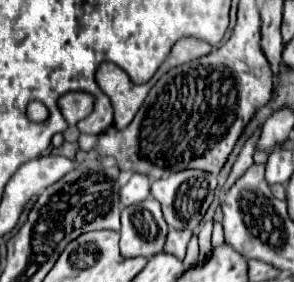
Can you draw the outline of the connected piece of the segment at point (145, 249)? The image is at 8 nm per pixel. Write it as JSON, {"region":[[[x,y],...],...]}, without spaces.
{"region":[[[148,198],[122,210],[120,254],[124,258],[152,258],[164,250],[168,226],[162,218],[160,204]]]}

